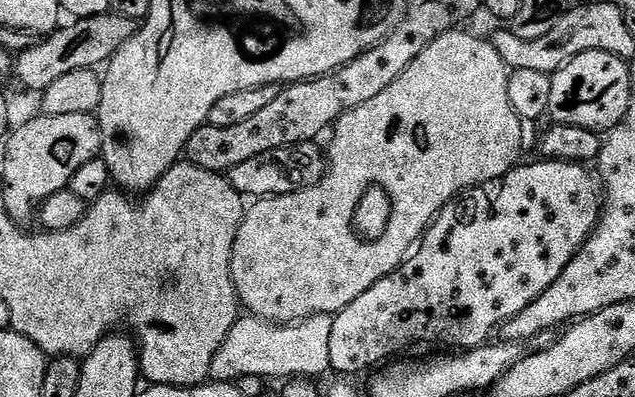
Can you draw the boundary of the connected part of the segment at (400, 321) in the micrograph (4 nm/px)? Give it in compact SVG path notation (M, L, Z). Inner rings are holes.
M544 159L538 163L523 162L512 168L498 181L499 189L492 200L483 190L468 190L450 200L396 272L369 286L361 298L335 313L333 334L329 337L332 373L355 378L351 376L366 368L378 369L414 344L444 344L447 350L480 348L494 337L491 336L494 332L496 335L504 324L521 314L529 302L553 286L561 270L565 270L595 229L601 207L601 185L592 169L582 164Z

